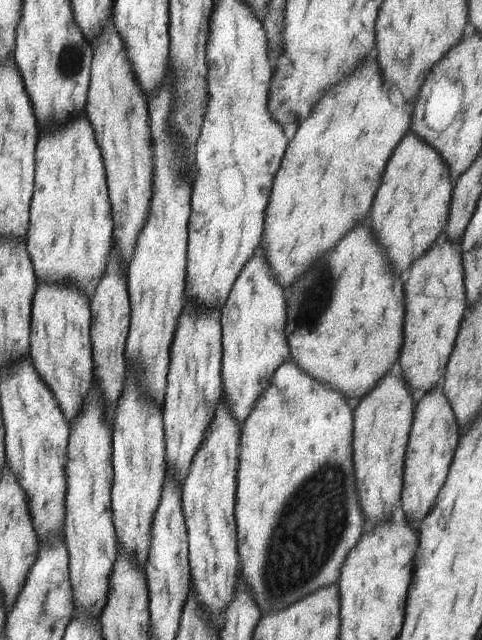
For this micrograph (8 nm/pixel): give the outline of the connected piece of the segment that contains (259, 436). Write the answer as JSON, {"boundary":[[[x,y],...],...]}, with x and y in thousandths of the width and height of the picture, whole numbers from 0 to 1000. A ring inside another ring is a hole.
{"boundary":[[[612,564],[583,570],[558,606],[500,666],[490,814],[502,906],[533,931],[546,961],[573,958],[635,931],[699,913],[722,863],[749,838],[753,808],[732,759],[728,641],[712,619],[674,606]]]}

